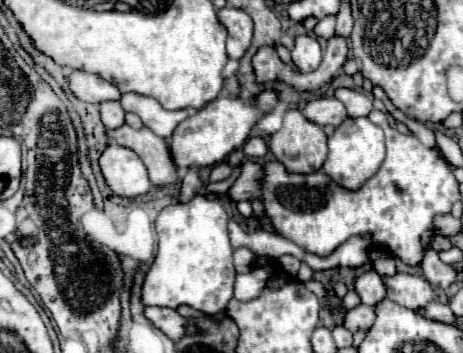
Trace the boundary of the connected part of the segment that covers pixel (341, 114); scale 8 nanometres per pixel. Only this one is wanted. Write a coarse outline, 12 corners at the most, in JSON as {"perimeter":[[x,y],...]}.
{"perimeter":[[335,97],[311,99],[303,115],[313,123],[341,125],[349,115]]}

